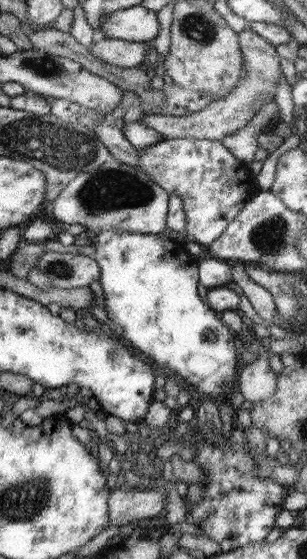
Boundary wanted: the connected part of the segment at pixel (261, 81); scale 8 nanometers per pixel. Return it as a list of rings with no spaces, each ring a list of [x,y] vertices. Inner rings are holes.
[[[251,30],[239,32],[240,50],[243,52],[244,68],[247,71],[244,81],[227,98],[223,100],[210,102],[204,109],[192,112],[183,116],[171,115],[146,115],[144,123],[148,127],[158,130],[164,138],[195,138],[205,140],[217,140],[235,134],[249,124],[249,121],[256,116],[254,101],[257,101],[261,95],[277,94],[277,85],[281,79],[282,70],[279,57],[275,53],[273,44],[269,44],[265,38]]]

